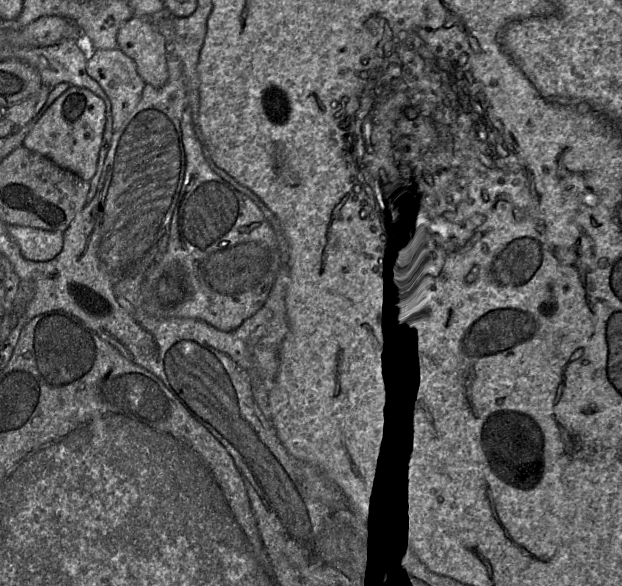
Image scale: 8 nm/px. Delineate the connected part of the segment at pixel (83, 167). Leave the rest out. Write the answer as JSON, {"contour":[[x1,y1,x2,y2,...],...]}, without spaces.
{"contour":[[70,86,48,107,27,134,22,146,90,181,96,172,105,122,103,100,86,88]]}

